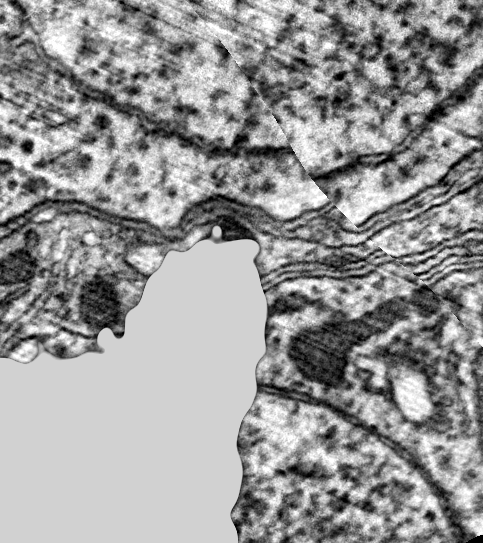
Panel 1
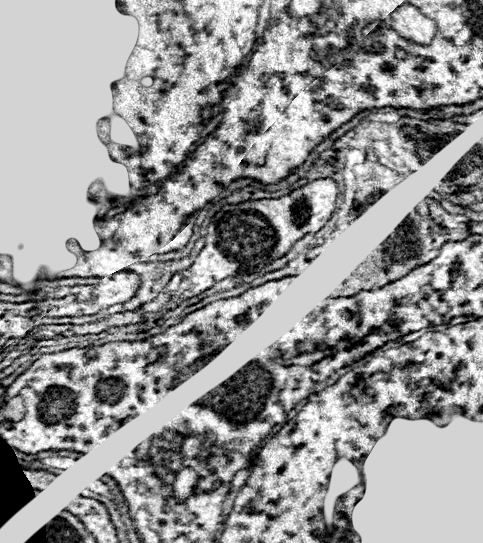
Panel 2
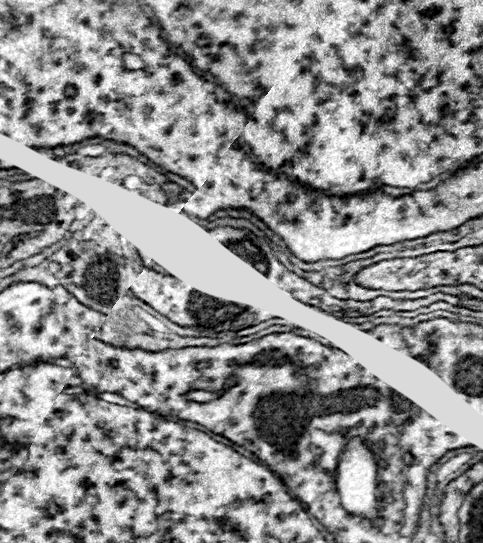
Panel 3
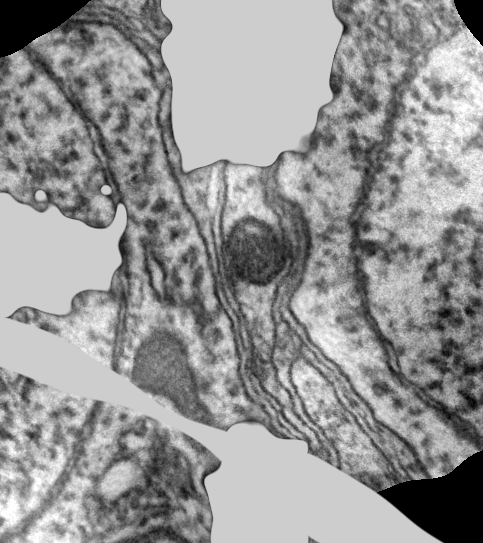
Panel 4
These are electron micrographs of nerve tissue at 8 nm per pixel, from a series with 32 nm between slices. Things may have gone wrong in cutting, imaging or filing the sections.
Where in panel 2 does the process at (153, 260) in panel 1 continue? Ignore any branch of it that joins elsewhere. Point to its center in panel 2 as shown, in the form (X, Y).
(253, 234)

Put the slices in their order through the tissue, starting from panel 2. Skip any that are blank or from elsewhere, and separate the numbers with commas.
2, 4, 1, 3

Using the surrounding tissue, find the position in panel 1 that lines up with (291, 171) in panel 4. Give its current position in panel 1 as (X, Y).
(156, 210)

